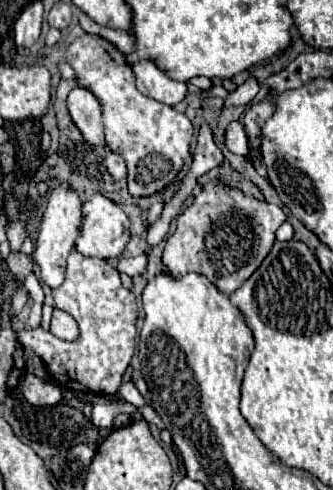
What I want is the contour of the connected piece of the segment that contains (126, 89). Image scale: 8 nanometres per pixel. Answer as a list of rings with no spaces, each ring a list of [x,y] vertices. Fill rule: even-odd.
[[[99,35],[77,37],[65,49],[65,59],[75,69],[77,83],[101,101],[105,141],[111,151],[121,153],[127,163],[131,195],[153,195],[175,181],[183,159],[189,155],[193,135],[191,121],[173,107],[139,93],[135,87],[133,69],[127,65],[121,51]]]

